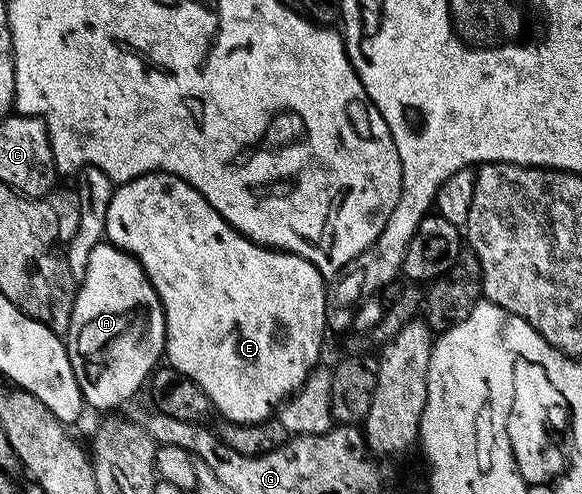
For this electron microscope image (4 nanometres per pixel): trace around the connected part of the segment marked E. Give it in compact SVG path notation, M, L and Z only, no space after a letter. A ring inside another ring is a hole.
M147 172L144 176L127 180L113 191L110 198L109 210L106 211L105 237L107 243L115 244L117 248L129 252L133 258L140 261L144 273L148 275L148 281L158 294L160 305L164 307L167 363L194 382L198 382L198 386L206 390L213 409L217 413L221 412L224 420L232 420L235 424L253 424L259 420L269 419L292 393L304 385L309 372L321 363L320 347L324 344L324 332L326 333L328 328L326 322L328 293L325 277L321 276L320 271L306 258L296 256L293 252L281 252L263 244L255 244L241 232L237 232L224 221L218 210L214 210L214 206L210 206L210 202L206 202L204 195L193 184L187 184L182 178L171 176L168 172Z

